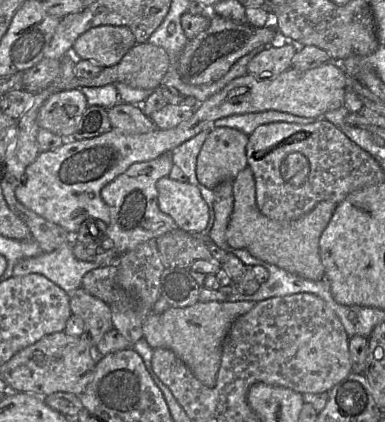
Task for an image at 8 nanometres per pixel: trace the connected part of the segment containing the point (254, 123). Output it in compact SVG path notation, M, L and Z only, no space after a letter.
M262 111L245 114L235 114L217 119L213 127L229 127L250 135L258 126L272 122L288 122L305 125L312 123L312 118L295 116L280 111Z

